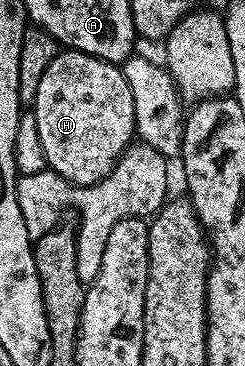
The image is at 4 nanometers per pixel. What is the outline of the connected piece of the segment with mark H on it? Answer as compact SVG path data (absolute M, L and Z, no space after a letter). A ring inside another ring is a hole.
M61 50L43 73L39 90L31 105L35 126L39 126L39 142L43 142L43 158L48 171L67 178L67 182L86 188L113 173L117 159L130 147L136 129L135 106L131 86L116 64L95 58L86 52Z

